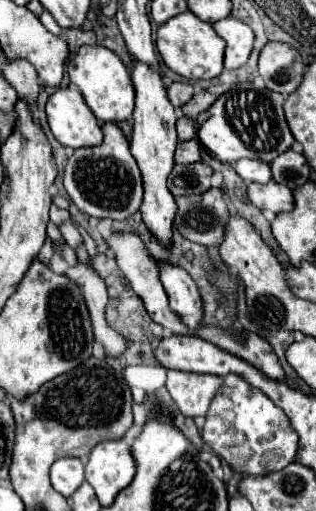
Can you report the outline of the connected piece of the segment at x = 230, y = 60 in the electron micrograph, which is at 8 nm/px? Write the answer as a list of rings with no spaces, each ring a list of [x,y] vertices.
[[[226,17],[214,23],[214,29],[226,41],[224,67],[226,69],[242,67],[248,61],[250,51],[252,51],[252,43],[254,43],[252,29],[234,17]]]

